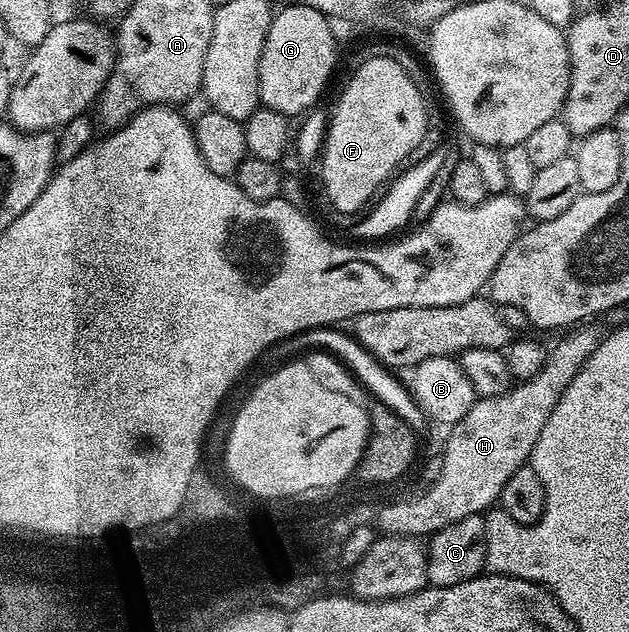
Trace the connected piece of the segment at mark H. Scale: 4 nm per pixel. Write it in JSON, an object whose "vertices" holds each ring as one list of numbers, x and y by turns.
{"vertices":[[587,327,572,328,564,341,550,346,545,367,533,379,516,384,496,397,478,398,473,408,456,425,450,426,439,478,416,501,380,508,377,513,380,534,427,539,437,530,449,527,449,523,457,523,457,519,487,513,498,502,505,483,509,483,509,475,530,462,537,439,545,423,557,412,569,383,573,383,581,367,597,351,601,333,583,328]]}

